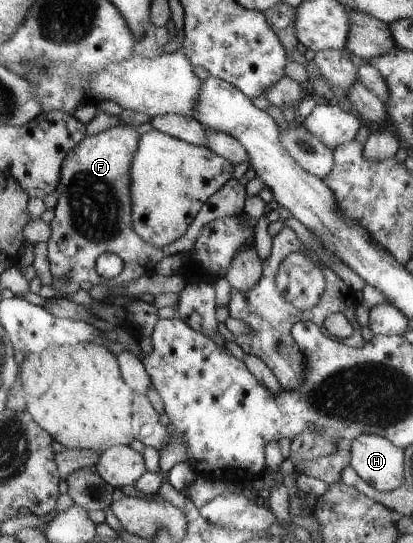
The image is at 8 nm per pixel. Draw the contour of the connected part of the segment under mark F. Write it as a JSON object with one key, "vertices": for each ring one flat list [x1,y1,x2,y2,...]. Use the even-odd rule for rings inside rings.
{"vertices":[[116,125,101,133,85,136,67,153,56,190,59,193,59,199,53,209,55,217,50,223,51,236,46,242,53,278,63,283,71,281,83,285,113,287,115,296,119,296,117,291,119,287,123,289,123,285,129,281,152,275,153,268,164,257,189,251,205,225,209,225,219,217,231,217,231,215,243,213,247,198,246,187,232,178,215,191,208,201,205,201,187,232,180,239,167,245,165,249,145,243,133,231,129,191,131,161,140,135,134,126],[103,253,115,253,123,261,123,271,115,279,107,281,95,271,95,263]]}

